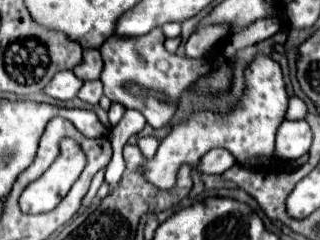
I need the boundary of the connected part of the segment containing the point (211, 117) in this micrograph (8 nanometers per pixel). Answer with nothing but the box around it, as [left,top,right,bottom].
[123,55,289,189]

